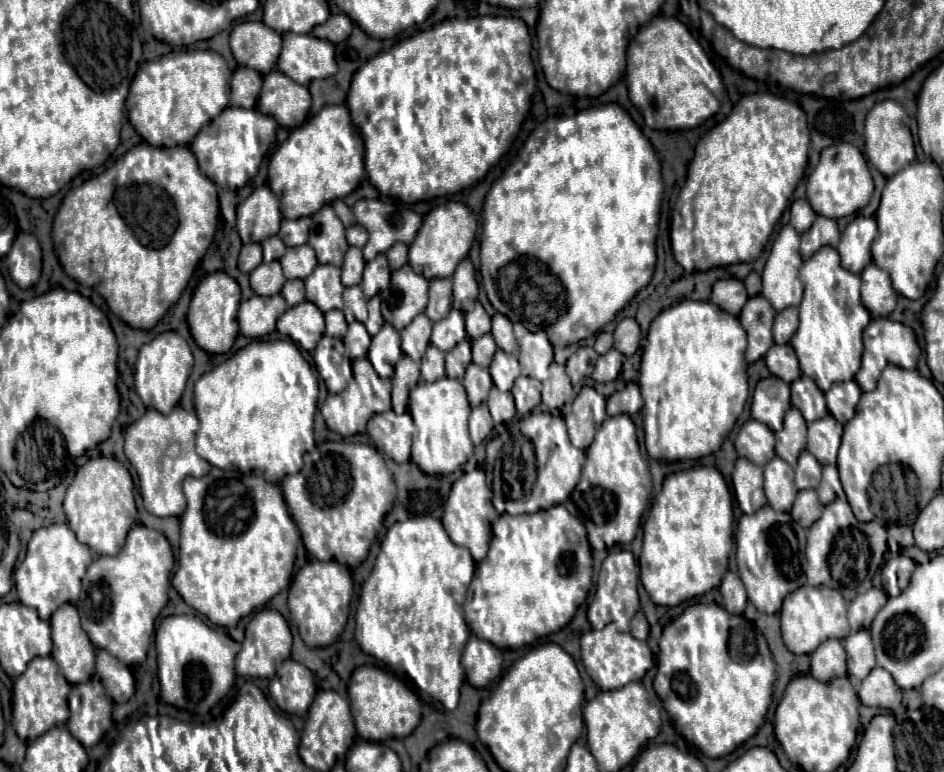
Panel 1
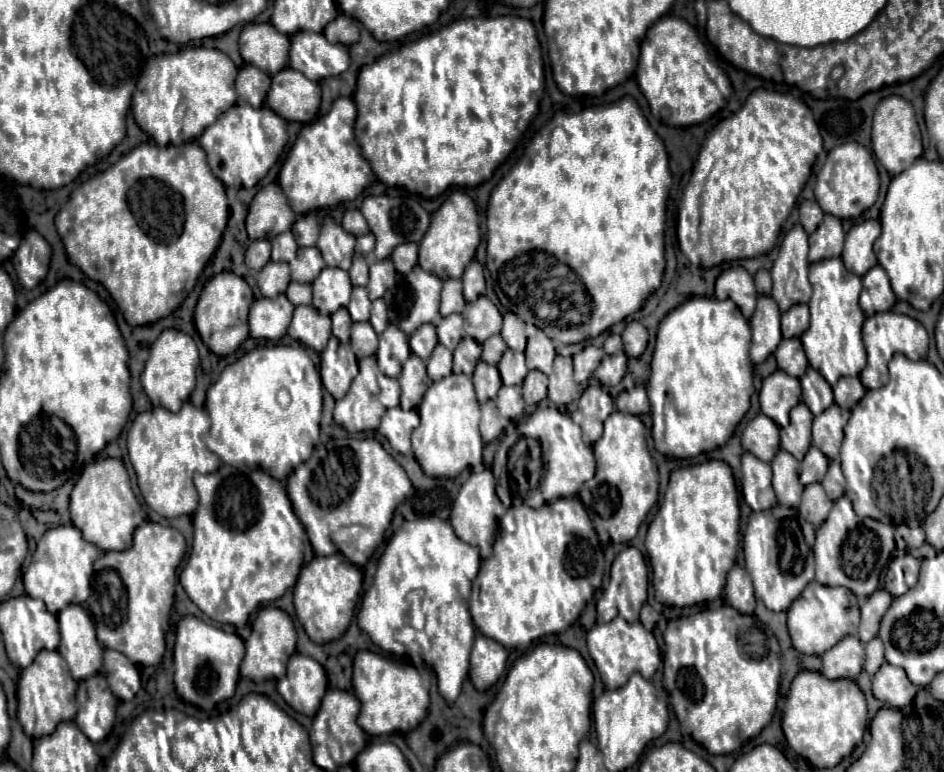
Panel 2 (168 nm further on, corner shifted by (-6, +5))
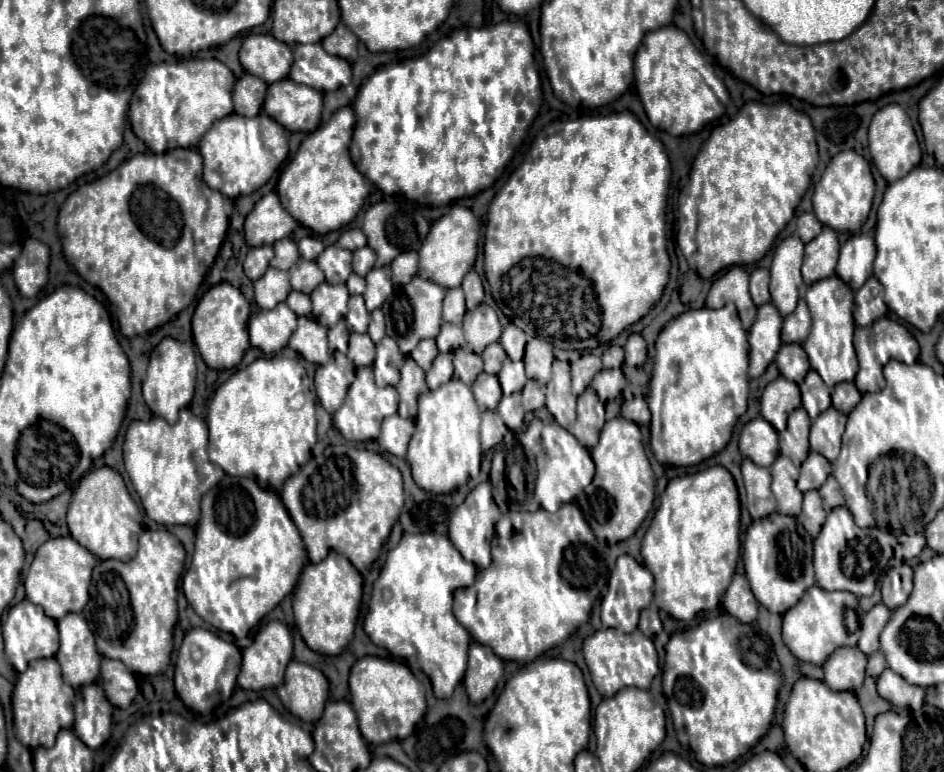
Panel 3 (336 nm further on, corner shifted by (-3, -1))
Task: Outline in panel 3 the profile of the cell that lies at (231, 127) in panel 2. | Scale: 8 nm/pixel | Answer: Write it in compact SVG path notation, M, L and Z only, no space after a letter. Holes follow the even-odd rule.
M232 114L226 116L224 120L216 120L216 124L212 124L212 128L204 134L198 150L204 158L206 184L210 188L220 190L228 198L246 196L264 186L289 155L284 128L280 128L276 120L264 114L258 114L256 118L244 118Z

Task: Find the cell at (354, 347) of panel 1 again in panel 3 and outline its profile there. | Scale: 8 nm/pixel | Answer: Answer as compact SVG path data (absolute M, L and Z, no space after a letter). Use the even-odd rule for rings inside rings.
M350 334L350 350L348 358L356 366L372 366L376 356L376 348L368 334Z

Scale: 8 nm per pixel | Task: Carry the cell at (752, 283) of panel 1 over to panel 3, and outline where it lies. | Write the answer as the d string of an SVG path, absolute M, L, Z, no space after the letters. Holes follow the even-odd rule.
M756 268L750 274L750 294L754 304L766 304L770 302L770 292L768 292L768 270L766 268Z

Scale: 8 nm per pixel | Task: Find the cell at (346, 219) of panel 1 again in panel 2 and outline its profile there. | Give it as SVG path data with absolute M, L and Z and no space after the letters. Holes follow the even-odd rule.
M345 210L345 214L343 214L343 228L351 230L351 234L355 234L355 236L369 232L369 226L367 226L363 214L359 214L359 210Z

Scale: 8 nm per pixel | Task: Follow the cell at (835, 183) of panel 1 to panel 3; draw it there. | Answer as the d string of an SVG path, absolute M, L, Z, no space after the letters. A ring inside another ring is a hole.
M844 150L830 160L826 172L814 186L812 204L814 214L822 224L830 226L836 232L856 232L868 218L872 198L874 198L874 178L870 164L854 150Z

